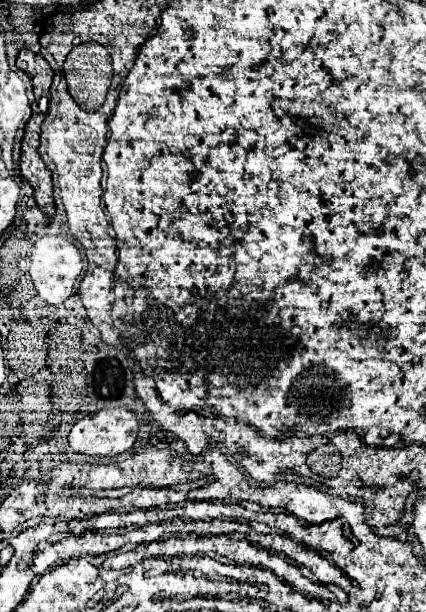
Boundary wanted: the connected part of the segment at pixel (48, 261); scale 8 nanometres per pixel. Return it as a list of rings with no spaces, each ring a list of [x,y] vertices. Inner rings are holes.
[[[48,237],[48,239],[40,239],[28,259],[28,271],[30,271],[30,277],[34,281],[34,287],[38,289],[38,293],[42,295],[44,301],[52,303],[52,305],[60,305],[64,303],[72,293],[76,293],[80,305],[84,307],[82,303],[82,297],[80,297],[80,283],[88,271],[88,257],[86,257],[86,251],[82,247],[82,243],[70,243],[62,237]]]

